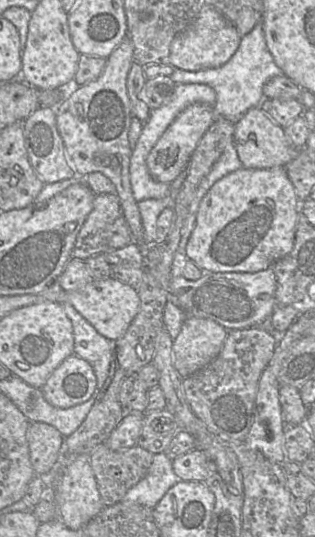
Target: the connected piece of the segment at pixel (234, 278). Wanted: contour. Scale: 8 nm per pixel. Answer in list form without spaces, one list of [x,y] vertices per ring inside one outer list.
[[[271,268],[254,273],[203,271],[202,277],[195,281],[171,275],[169,300],[163,310],[164,328],[174,340],[187,316],[193,316],[213,320],[227,331],[259,327],[279,336],[281,333],[273,330],[270,321],[278,306],[275,291],[276,278]]]

